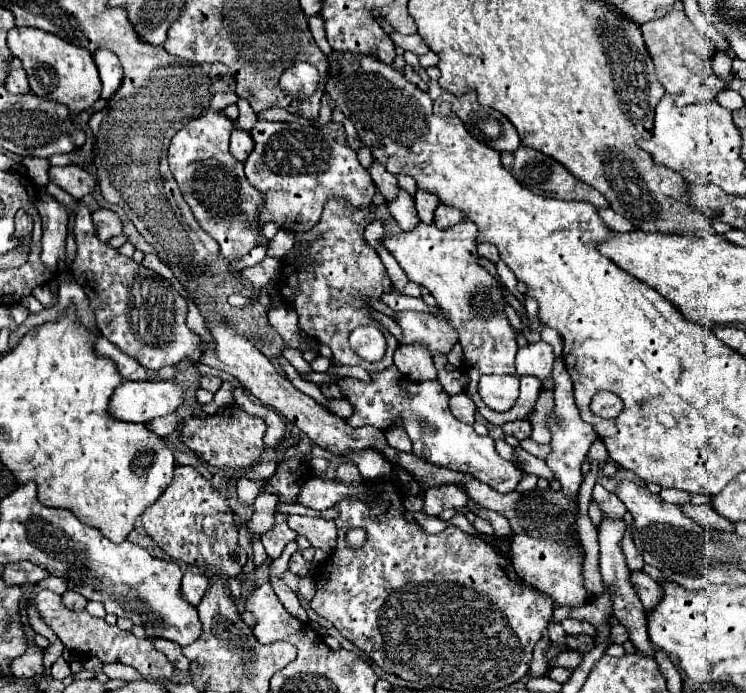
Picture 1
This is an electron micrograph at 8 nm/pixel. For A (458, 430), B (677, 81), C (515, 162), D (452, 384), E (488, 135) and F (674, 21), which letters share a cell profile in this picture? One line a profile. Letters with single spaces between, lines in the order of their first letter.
A
B F
C
D
E

